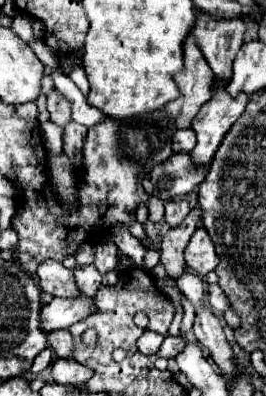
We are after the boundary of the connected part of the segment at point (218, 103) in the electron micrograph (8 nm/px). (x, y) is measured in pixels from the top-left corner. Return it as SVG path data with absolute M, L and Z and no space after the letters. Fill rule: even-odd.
M214 77L212 99L202 105L202 111L198 111L198 119L194 119L192 127L198 135L198 143L192 151L194 163L206 163L208 167L214 151L218 149L218 143L222 141L222 135L226 135L226 131L242 115L248 99L250 97L246 93L238 93L236 97L232 97L226 91L226 83Z

